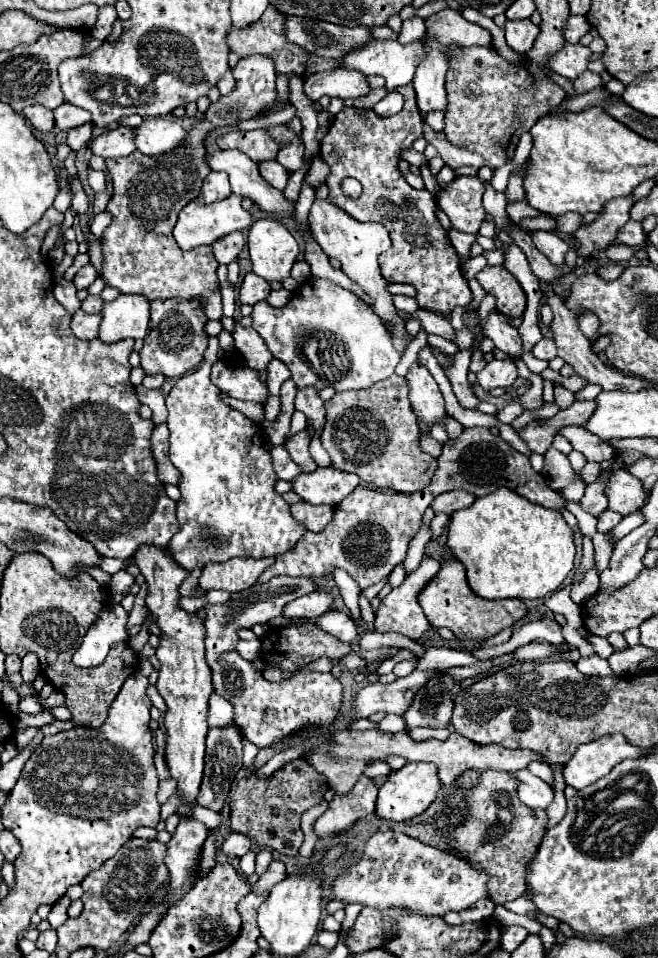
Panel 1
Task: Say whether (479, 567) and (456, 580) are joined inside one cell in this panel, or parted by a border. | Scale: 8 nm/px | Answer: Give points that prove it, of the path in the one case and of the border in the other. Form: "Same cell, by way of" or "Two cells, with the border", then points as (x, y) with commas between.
Two cells, with the border (454, 559), (459, 560), (464, 565), (469, 587), (478, 596), (481, 596), (486, 600), (519, 598), (520, 600), (525, 601)

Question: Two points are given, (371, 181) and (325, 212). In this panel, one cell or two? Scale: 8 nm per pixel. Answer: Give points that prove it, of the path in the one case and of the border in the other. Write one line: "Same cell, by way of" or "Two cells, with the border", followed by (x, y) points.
Two cells, with the border (327, 199), (331, 200), (331, 203), (338, 206), (338, 208), (344, 209), (344, 212), (347, 212), (358, 222), (380, 222), (390, 235)

